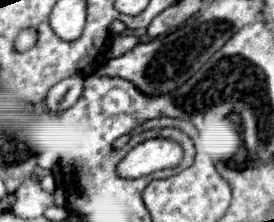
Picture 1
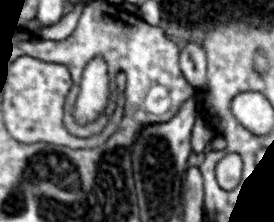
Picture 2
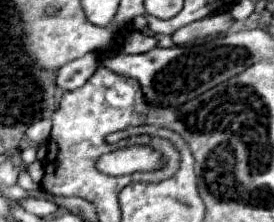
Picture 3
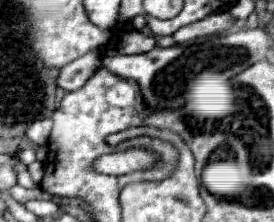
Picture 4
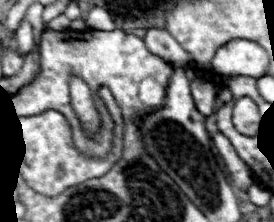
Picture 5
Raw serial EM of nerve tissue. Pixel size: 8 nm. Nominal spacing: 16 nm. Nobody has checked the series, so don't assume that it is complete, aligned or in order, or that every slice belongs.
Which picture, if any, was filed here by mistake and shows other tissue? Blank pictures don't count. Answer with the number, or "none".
none

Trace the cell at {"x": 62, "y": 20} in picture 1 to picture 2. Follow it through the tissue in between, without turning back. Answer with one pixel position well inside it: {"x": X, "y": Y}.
{"x": 252, "y": 111}

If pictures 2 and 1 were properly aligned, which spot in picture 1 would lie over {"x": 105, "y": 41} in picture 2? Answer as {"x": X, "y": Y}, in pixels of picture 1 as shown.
{"x": 99, "y": 178}

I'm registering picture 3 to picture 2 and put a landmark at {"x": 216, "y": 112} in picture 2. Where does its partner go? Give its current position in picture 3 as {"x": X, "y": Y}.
{"x": 112, "y": 36}

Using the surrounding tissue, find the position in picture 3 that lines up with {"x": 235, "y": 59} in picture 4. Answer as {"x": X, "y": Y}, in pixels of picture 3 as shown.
{"x": 235, "y": 59}

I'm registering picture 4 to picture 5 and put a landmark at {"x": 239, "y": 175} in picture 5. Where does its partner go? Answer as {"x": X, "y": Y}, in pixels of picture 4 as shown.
{"x": 219, "y": 23}

